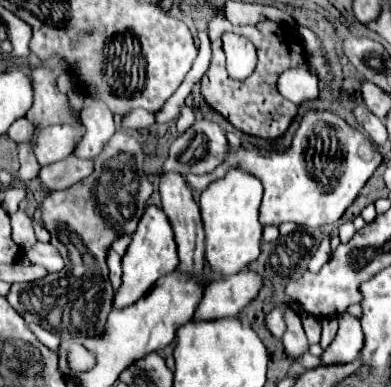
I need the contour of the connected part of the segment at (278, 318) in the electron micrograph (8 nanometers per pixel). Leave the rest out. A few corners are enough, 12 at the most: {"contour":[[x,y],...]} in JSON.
{"contour":[[286,306],[266,316],[266,326],[274,338],[282,338],[286,330]]}

